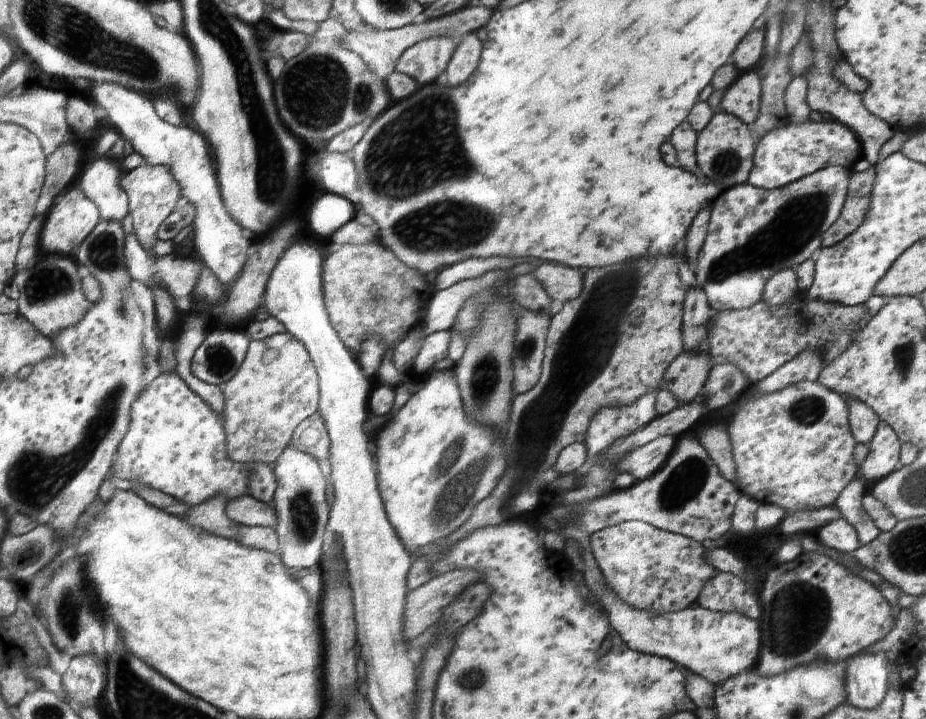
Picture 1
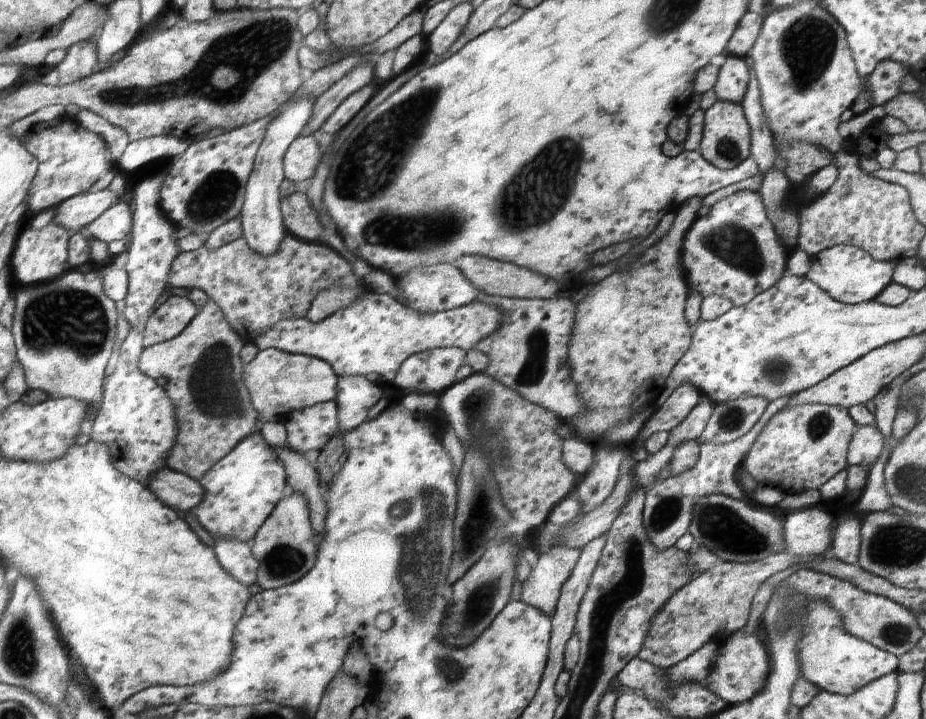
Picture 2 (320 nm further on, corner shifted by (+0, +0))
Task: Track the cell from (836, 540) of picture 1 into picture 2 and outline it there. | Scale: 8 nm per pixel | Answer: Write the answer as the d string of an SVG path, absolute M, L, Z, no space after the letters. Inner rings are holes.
M820 506L794 511L781 519L785 554L818 558L831 546L835 516Z

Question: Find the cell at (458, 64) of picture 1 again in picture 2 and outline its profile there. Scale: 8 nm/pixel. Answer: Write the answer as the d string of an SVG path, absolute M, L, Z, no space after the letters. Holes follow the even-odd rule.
M472 2L456 3L451 11L446 14L444 20L436 25L436 28L427 38L427 50L434 52L436 56L447 53L454 42L464 34L466 23L472 18Z

